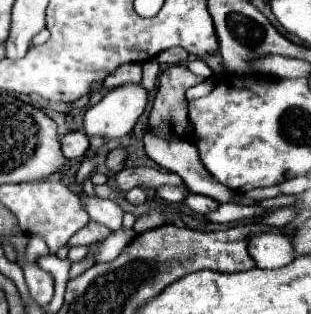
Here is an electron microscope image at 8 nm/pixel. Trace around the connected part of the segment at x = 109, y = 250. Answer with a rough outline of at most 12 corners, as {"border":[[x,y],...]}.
{"border":[[130,228],[112,232],[98,248],[96,262],[114,260],[136,236]]}

